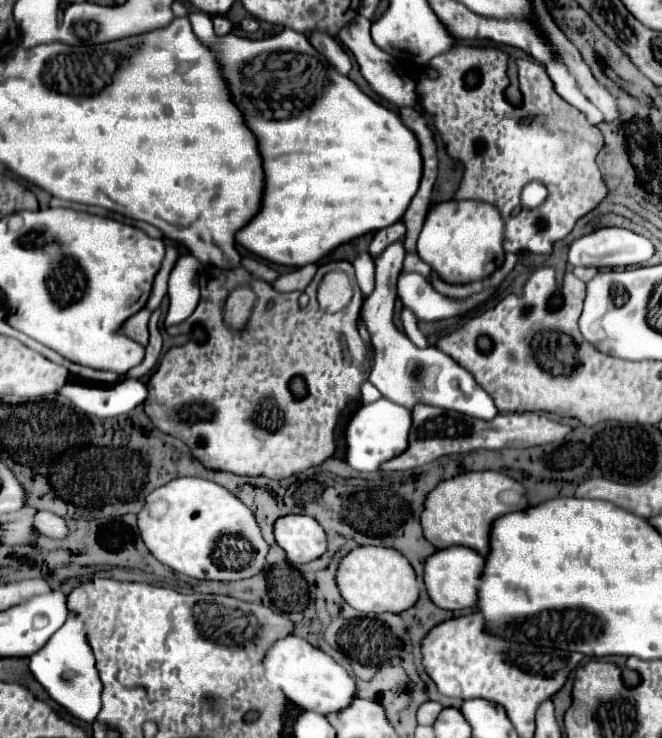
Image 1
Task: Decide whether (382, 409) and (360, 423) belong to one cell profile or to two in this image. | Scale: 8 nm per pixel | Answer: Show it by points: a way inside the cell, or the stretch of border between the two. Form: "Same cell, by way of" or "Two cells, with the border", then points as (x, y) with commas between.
Same cell, by way of (371, 415)

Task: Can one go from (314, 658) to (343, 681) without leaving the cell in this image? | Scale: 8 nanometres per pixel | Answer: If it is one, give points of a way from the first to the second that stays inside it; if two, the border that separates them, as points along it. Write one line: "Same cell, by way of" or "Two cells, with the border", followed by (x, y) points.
Same cell, by way of (329, 667)

